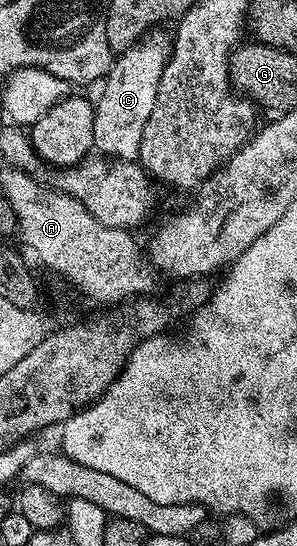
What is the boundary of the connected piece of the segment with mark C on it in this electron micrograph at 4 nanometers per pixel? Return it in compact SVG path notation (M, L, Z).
M152 30L131 48L114 57L111 69L102 81L103 93L94 101L93 138L95 148L107 158L135 158L139 155L145 122L153 114L157 86L171 56L173 36L167 30Z

